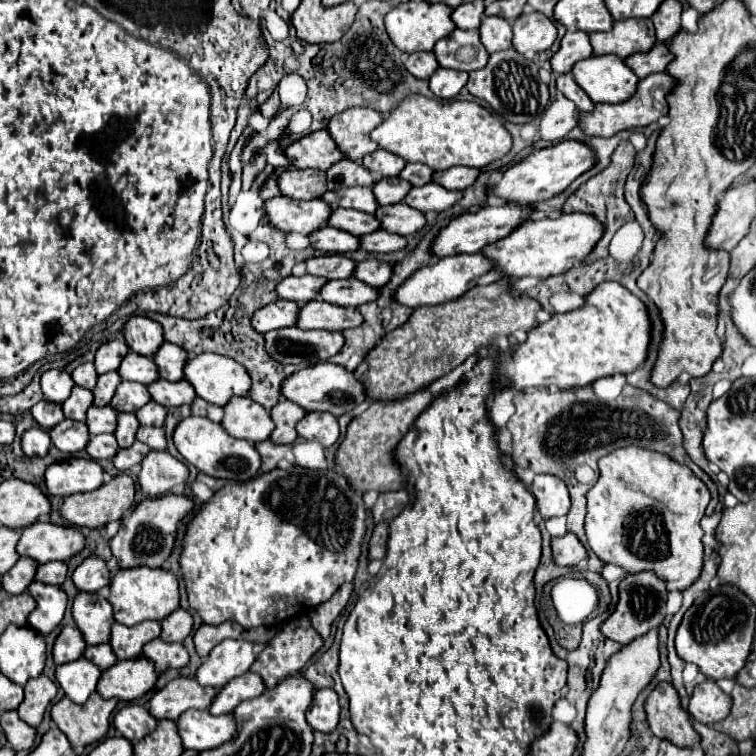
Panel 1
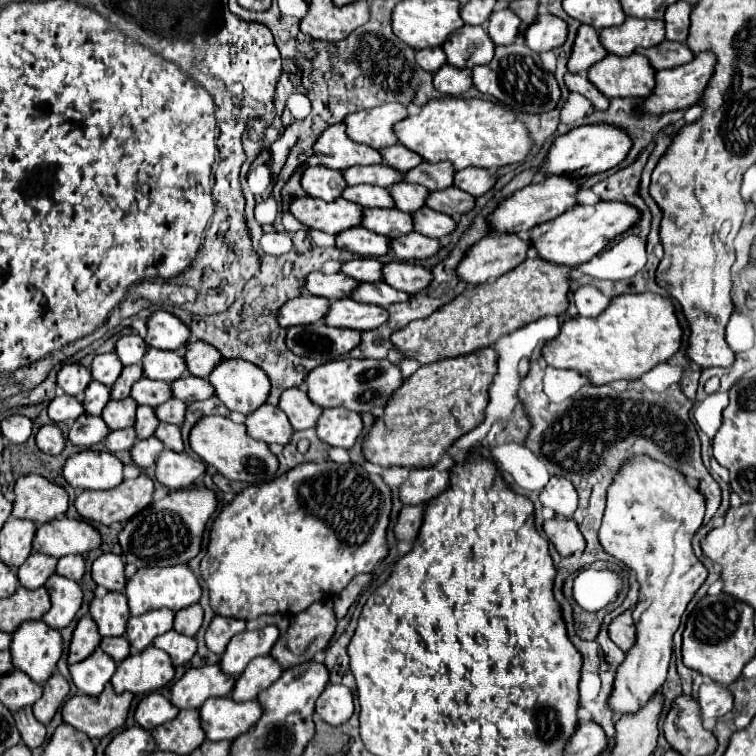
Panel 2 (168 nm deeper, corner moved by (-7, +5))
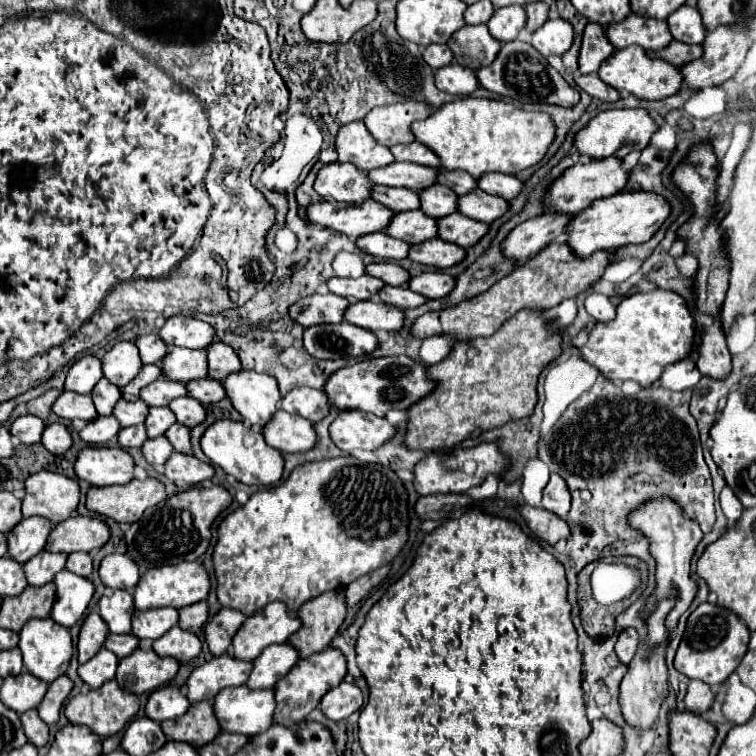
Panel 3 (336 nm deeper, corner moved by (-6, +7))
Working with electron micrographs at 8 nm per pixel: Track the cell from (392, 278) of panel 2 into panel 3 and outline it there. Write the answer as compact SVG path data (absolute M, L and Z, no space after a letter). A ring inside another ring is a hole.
M427 271L419 277L411 277L409 287L429 299L441 299L455 289L455 277L441 271Z

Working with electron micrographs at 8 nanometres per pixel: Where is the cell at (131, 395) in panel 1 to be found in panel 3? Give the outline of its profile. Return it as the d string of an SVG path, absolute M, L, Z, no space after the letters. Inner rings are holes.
M167 377L147 385L143 391L141 391L141 399L151 405L151 407L163 407L163 405L169 405L173 399L177 397L185 397L187 395L187 387L185 383L177 383L177 381L171 381Z

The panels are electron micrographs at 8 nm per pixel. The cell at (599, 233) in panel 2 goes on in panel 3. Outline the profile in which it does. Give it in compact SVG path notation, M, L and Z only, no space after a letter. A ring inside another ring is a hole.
M621 191L613 197L599 199L571 219L567 243L579 257L589 257L599 249L617 249L629 243L647 243L671 213L671 205L663 195L653 191Z

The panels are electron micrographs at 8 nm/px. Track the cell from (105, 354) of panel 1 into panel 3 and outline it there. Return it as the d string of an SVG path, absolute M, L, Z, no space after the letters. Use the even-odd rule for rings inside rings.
M141 335L135 339L135 345L139 347L143 363L161 363L167 355L167 345L159 335Z

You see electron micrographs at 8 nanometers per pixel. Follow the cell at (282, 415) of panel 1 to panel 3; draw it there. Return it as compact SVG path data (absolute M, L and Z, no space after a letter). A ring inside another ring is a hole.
M295 387L291 393L287 393L281 401L281 407L287 413L301 415L309 419L311 423L319 423L329 413L329 401L327 393L311 387Z

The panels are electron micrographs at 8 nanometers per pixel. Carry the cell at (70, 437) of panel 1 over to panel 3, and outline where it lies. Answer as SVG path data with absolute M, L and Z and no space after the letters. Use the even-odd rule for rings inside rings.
M97 417L87 423L87 427L79 433L83 441L93 443L93 445L105 445L119 435L119 421L115 417Z

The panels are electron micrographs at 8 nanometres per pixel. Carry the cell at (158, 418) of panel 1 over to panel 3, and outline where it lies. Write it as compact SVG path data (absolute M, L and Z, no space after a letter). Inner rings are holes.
M179 397L177 401L171 401L169 407L175 413L177 421L185 427L195 427L195 425L203 423L205 417L207 417L205 405L201 405L193 397Z

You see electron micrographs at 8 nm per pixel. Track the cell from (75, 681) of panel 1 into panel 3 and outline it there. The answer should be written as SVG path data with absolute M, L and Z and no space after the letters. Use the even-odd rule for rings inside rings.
M105 647L93 657L89 659L85 665L79 665L79 675L81 679L91 687L97 689L101 687L105 681L111 681L115 677L117 671L117 655L107 651Z

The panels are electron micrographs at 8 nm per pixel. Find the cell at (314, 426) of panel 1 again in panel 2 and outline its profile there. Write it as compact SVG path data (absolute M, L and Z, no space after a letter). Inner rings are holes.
M344 407L324 409L316 423L316 431L324 443L350 449L362 431L362 419L358 413Z

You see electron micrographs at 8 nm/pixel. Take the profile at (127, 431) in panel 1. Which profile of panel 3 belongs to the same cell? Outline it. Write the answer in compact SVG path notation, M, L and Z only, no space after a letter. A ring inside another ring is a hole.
M151 407L149 409L149 415L145 419L147 435L151 439L155 439L159 435L165 435L165 431L169 429L171 423L175 423L175 415L171 413L169 407Z

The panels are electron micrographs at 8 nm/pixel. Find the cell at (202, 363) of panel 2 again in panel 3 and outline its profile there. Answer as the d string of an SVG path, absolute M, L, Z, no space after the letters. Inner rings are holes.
M213 341L207 347L209 353L209 377L223 381L229 377L229 373L237 373L241 369L239 355L225 343Z

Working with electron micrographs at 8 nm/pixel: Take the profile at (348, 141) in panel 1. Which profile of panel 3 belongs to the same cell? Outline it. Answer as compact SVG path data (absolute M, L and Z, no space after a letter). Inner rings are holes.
M405 101L371 109L365 117L365 125L381 145L393 147L397 143L413 143L415 135L411 133L411 123L427 115L431 115L427 103Z

